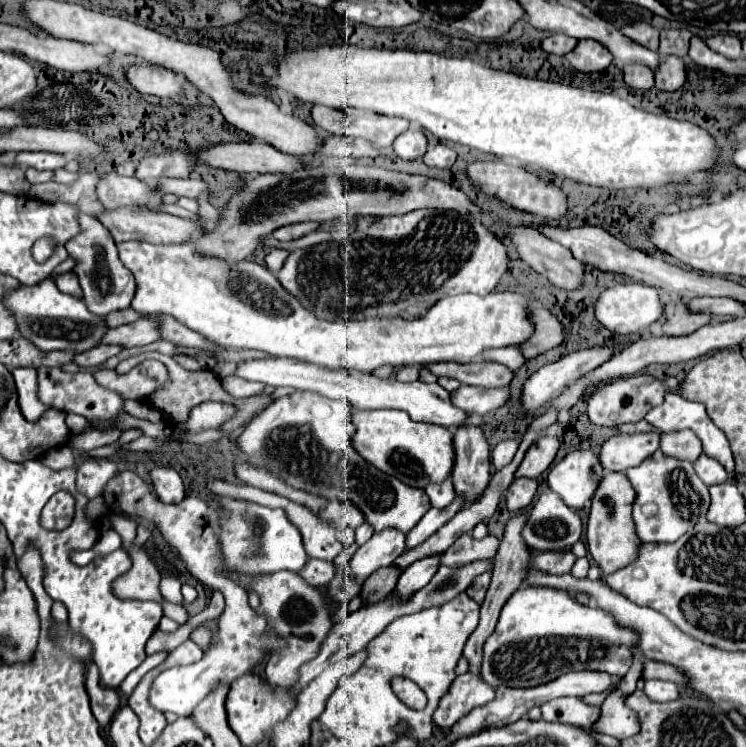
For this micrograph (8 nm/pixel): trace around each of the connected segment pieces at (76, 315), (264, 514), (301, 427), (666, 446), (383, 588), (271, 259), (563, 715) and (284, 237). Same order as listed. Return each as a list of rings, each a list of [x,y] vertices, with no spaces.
[[[44,279],[38,285],[32,287],[20,287],[16,291],[10,291],[4,301],[8,309],[14,311],[20,335],[32,341],[42,351],[72,351],[72,353],[84,353],[96,345],[100,345],[104,333],[108,331],[108,325],[102,315],[96,315],[88,311],[82,299],[64,295],[58,291],[58,287],[52,283],[52,279]]]
[[[222,499],[222,505],[230,509],[230,515],[226,519],[220,519],[218,527],[218,539],[220,549],[224,553],[224,565],[226,569],[234,569],[240,573],[276,573],[276,571],[296,571],[304,569],[308,555],[304,551],[302,535],[288,521],[288,515],[284,509],[272,509],[264,507],[252,501],[242,499]]]
[[[296,391],[274,399],[272,405],[254,417],[236,443],[252,465],[278,475],[288,485],[360,507],[366,521],[376,531],[396,527],[408,533],[430,509],[428,495],[424,489],[412,489],[410,485],[396,481],[396,477],[380,473],[352,449],[354,423],[350,409],[348,401],[334,401],[316,393]]]
[[[676,431],[676,433],[660,435],[660,449],[668,457],[694,463],[700,457],[702,445],[700,445],[700,439],[692,431]]]
[[[394,563],[388,565],[388,569],[378,569],[376,573],[372,573],[372,577],[368,577],[362,587],[364,603],[370,605],[384,599],[388,593],[392,593],[398,579],[400,579],[400,569],[396,569]]]
[[[272,249],[272,251],[266,255],[266,265],[268,265],[268,269],[270,269],[274,275],[278,275],[278,271],[282,269],[282,265],[284,265],[286,257],[288,257],[288,251]]]
[[[580,697],[552,699],[544,703],[540,709],[544,721],[560,721],[574,727],[592,727],[600,717],[600,709],[584,705]]]
[[[294,223],[294,225],[284,225],[280,229],[274,231],[274,239],[278,241],[292,241],[292,239],[298,239],[310,231],[314,231],[320,223]]]

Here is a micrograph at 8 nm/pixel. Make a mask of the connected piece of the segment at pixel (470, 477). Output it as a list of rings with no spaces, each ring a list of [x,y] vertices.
[[[468,425],[454,435],[456,467],[452,467],[452,481],[456,493],[474,501],[490,481],[490,447],[480,425]]]

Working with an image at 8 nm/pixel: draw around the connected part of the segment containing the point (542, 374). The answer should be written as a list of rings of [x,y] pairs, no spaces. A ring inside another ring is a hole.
[[[594,347],[584,351],[574,351],[564,355],[556,363],[548,363],[540,367],[536,373],[532,373],[524,387],[522,387],[522,407],[524,415],[532,417],[536,409],[540,409],[544,403],[548,403],[556,393],[560,393],[566,385],[580,379],[582,375],[590,373],[608,357],[612,357],[618,349],[612,347]]]

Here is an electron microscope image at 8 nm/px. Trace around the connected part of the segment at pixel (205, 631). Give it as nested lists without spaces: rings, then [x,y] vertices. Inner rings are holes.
[[[198,625],[198,627],[192,629],[190,639],[192,639],[196,645],[200,645],[200,649],[206,651],[206,649],[210,649],[210,645],[212,645],[212,641],[214,641],[212,635],[214,635],[214,633],[212,633],[210,627],[206,627],[206,625]]]

